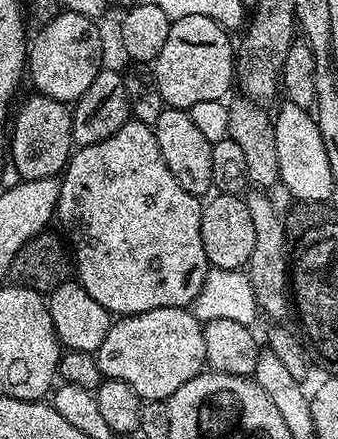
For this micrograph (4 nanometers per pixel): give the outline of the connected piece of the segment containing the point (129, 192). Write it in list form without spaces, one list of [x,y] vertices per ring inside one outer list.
[[[131,121],[116,129],[112,137],[104,137],[96,145],[78,147],[71,154],[60,176],[56,219],[62,222],[61,230],[72,252],[77,282],[111,316],[121,317],[148,313],[152,309],[191,306],[211,269],[204,253],[204,237],[200,237],[202,208],[199,196],[184,189],[165,164],[155,128],[148,123]]]

